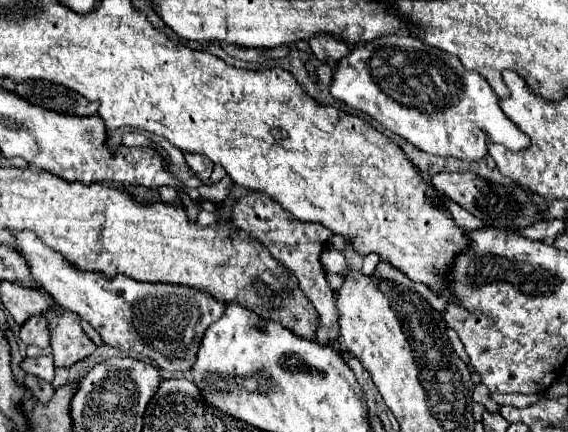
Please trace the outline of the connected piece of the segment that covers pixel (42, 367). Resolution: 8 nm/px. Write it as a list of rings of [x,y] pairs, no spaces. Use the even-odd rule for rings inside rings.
[[[37,356],[37,358],[25,358],[21,362],[21,368],[29,374],[35,374],[43,380],[53,380],[53,358],[51,356]]]

